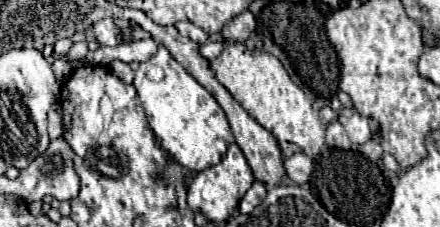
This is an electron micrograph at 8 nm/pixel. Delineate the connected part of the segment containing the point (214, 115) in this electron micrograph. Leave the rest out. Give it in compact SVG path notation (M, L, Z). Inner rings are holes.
M163 46L149 60L141 62L135 70L133 86L143 102L143 108L149 118L149 126L167 150L181 166L191 172L201 172L209 166L221 162L227 152L227 146L233 142L229 122L225 112L217 104L211 92L207 92Z

